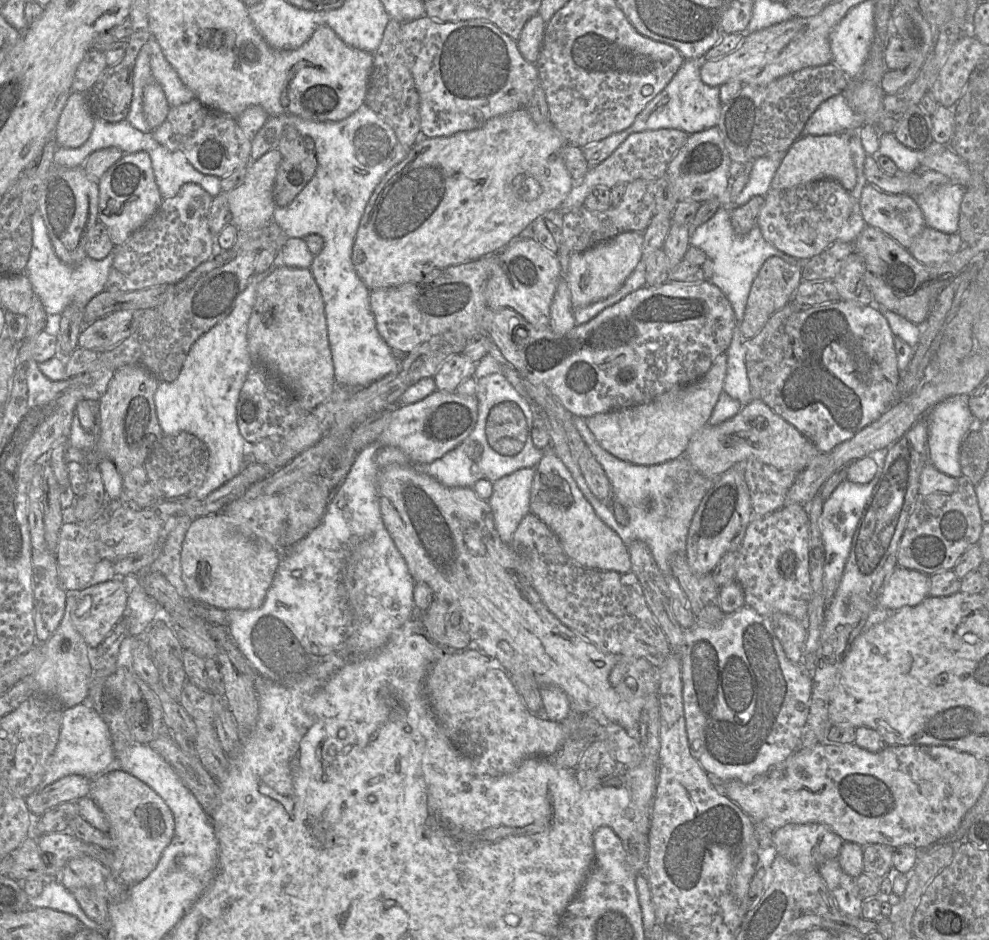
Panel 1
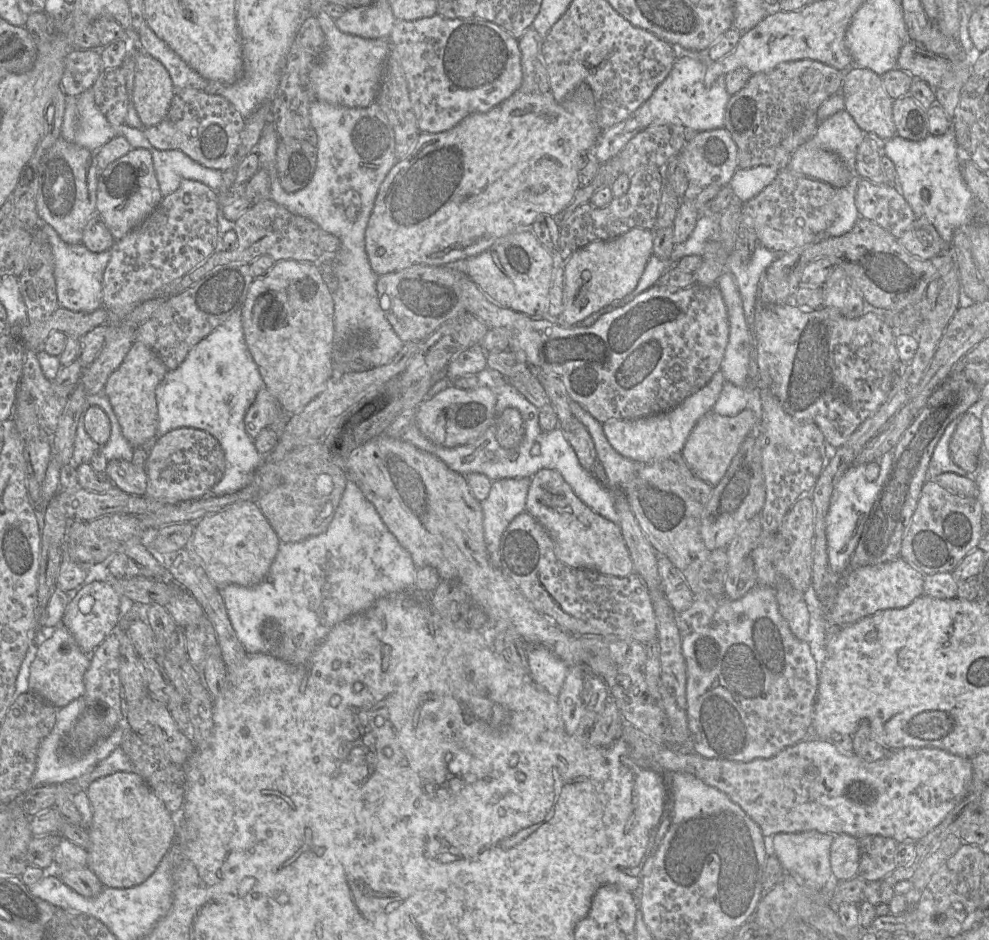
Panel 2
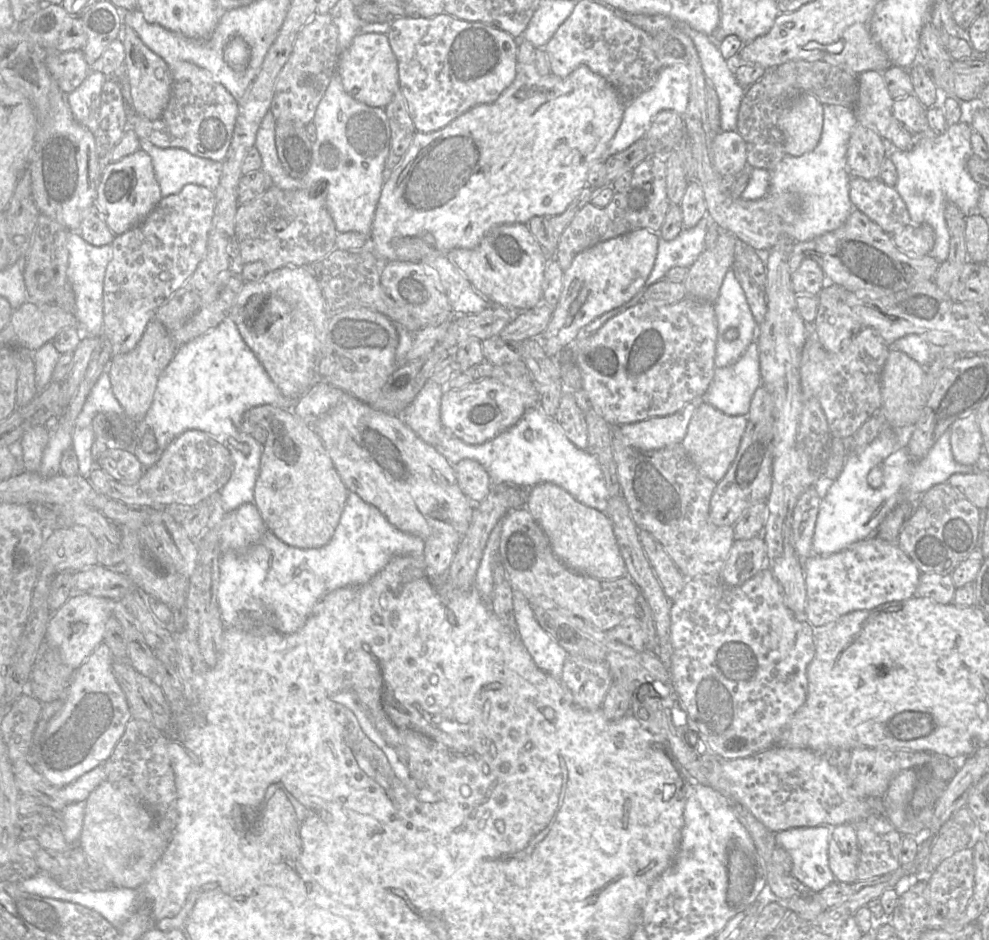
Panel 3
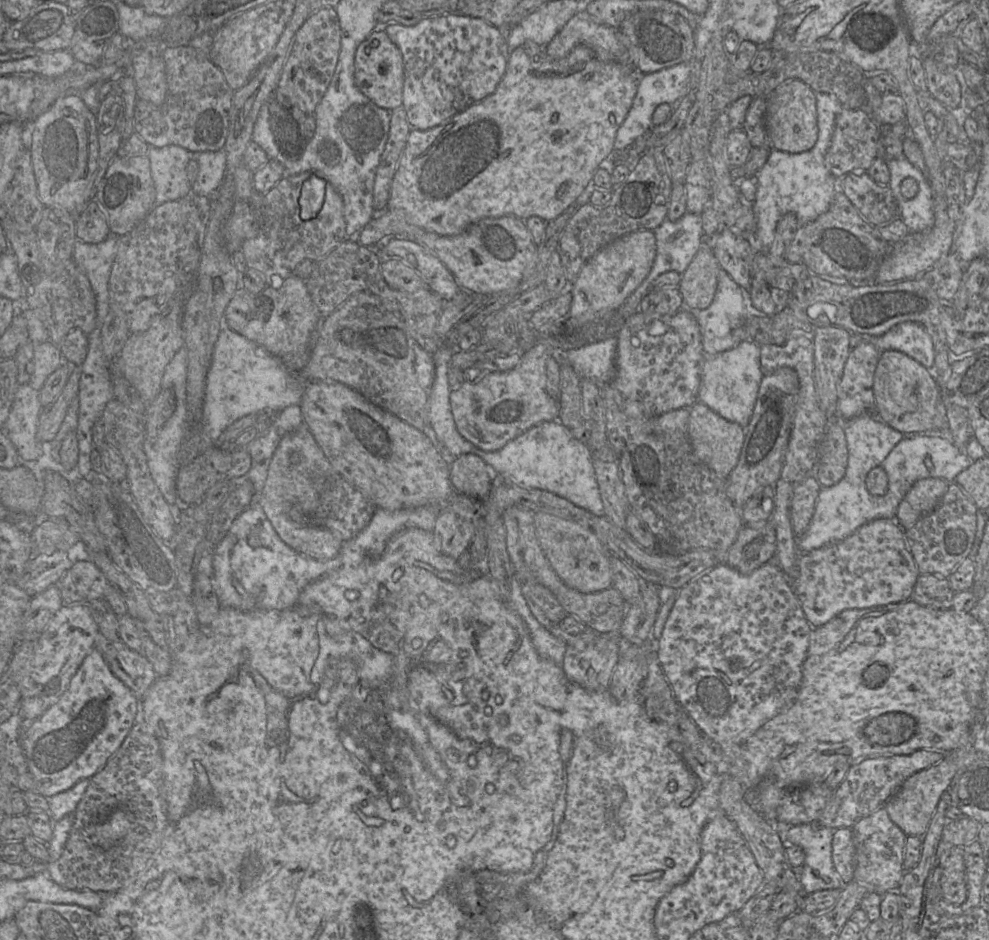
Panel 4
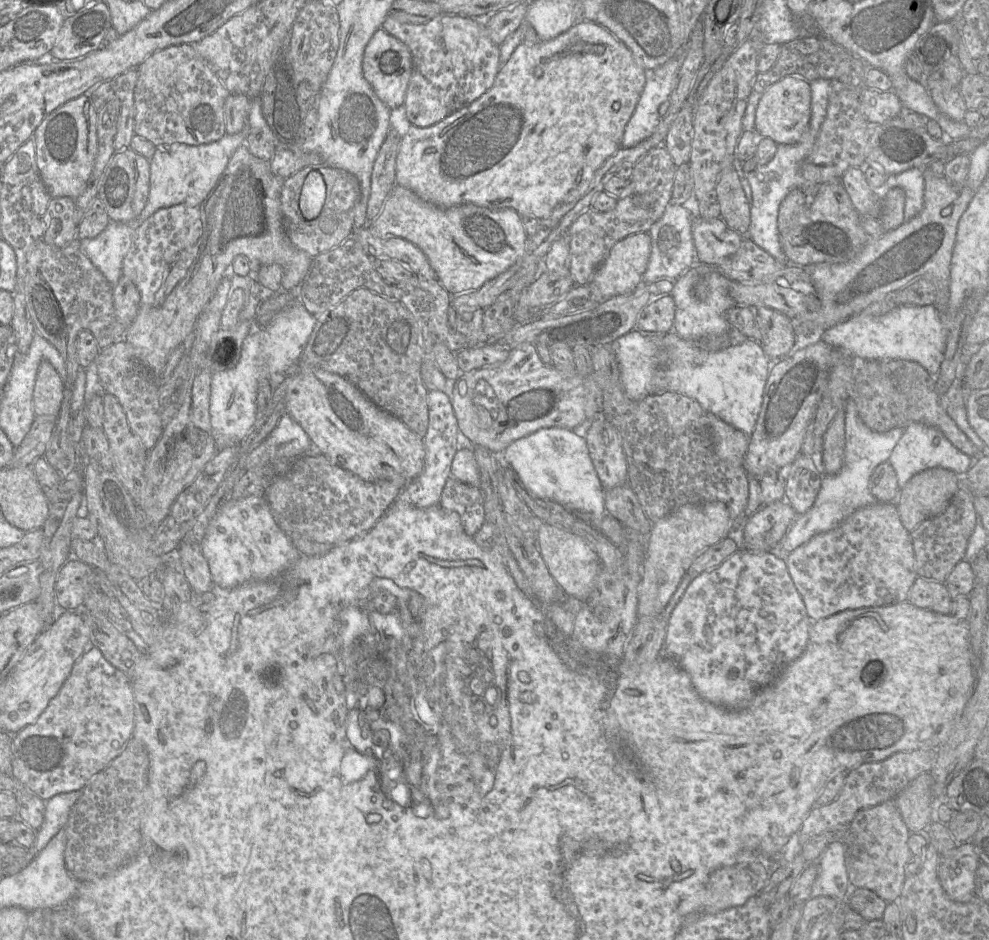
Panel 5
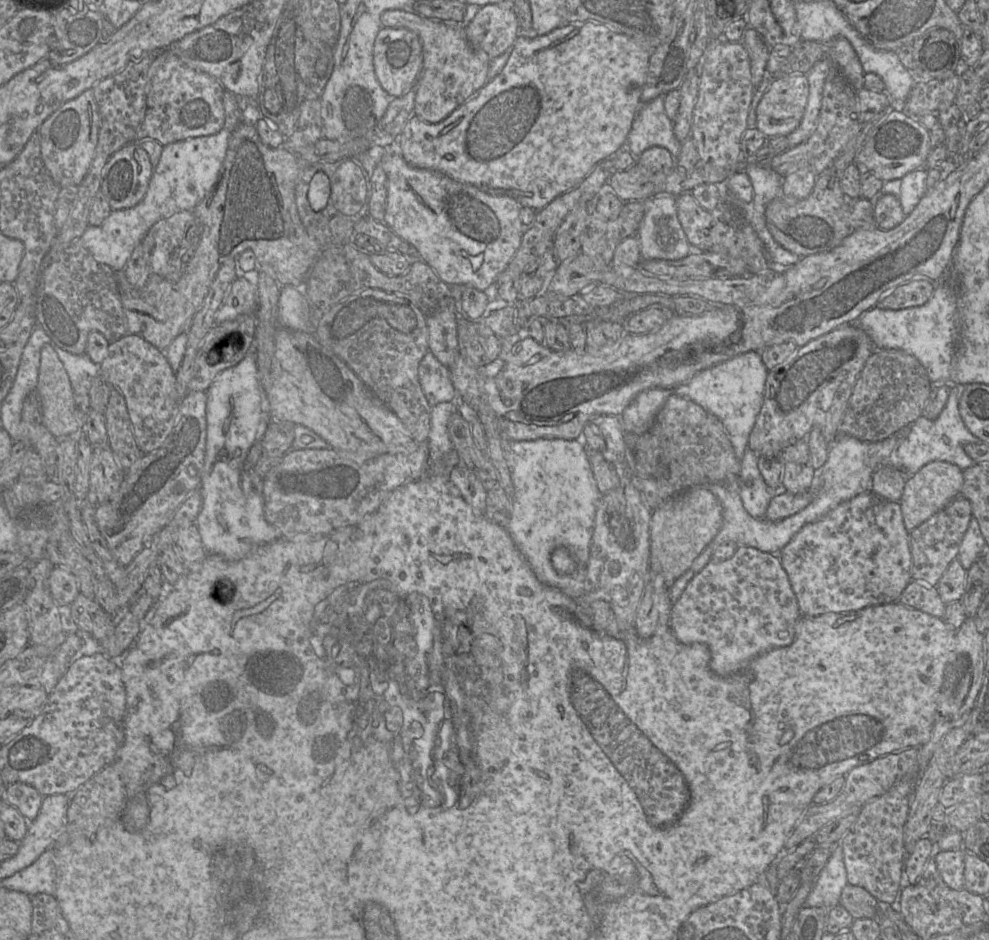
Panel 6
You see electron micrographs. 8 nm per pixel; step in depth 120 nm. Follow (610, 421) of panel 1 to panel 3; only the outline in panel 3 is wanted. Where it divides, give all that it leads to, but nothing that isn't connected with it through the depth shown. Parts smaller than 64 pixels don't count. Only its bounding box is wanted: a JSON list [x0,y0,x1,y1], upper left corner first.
[617,397,704,451]

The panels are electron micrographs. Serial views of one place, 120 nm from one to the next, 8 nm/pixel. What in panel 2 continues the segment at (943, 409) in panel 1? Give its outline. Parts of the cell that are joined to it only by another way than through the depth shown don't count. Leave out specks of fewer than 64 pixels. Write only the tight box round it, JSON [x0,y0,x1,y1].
[926,419,969,480]

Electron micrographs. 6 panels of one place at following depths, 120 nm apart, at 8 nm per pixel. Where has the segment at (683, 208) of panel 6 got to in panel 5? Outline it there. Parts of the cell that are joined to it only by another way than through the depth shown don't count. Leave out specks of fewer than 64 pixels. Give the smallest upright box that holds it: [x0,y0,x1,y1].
[692,217,744,267]

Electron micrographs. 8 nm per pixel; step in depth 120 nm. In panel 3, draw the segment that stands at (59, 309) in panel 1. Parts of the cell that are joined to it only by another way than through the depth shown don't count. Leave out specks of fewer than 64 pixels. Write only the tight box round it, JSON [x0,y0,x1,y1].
[67,232,112,330]

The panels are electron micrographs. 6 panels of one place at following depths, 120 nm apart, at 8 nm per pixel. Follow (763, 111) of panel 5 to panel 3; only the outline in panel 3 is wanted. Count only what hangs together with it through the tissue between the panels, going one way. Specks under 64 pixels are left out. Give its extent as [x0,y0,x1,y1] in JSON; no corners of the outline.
[778,92,823,156]

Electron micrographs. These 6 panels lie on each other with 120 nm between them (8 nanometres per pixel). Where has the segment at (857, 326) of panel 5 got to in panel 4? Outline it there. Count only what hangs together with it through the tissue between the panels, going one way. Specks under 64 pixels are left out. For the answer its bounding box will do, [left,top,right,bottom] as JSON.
[851,322,935,370]

